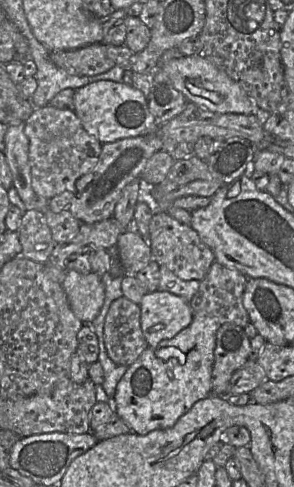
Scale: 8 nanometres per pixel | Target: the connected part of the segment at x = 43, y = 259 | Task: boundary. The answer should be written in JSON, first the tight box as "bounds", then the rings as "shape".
{"bounds":[17,208,57,263],"shape":[[[29,208],[23,212],[17,234],[22,256],[35,262],[47,263],[57,243],[52,238],[45,210]]]}

